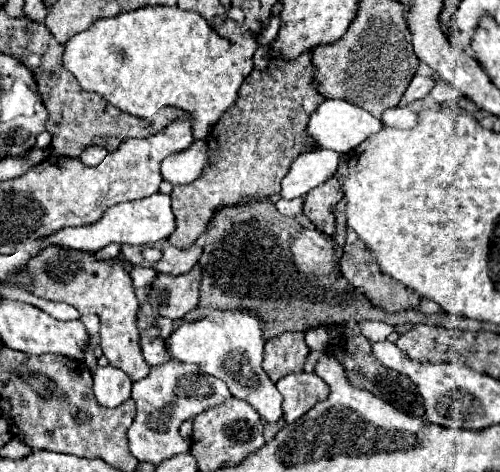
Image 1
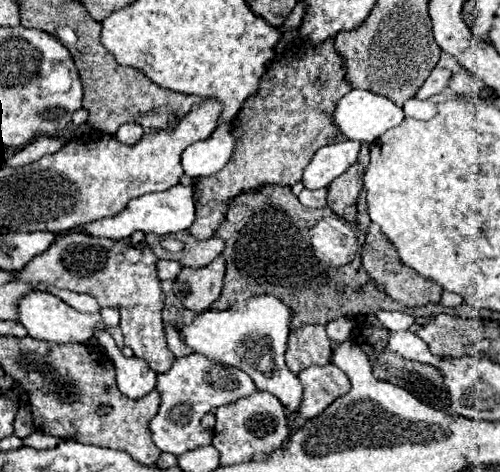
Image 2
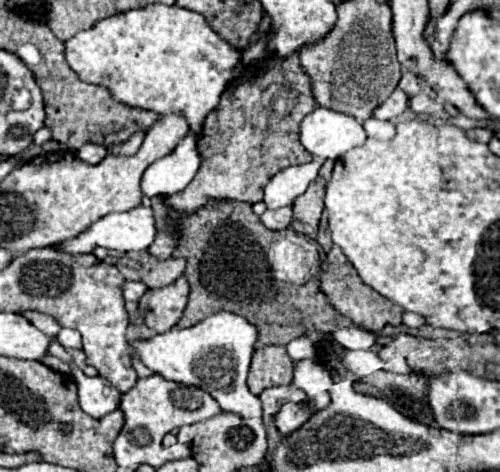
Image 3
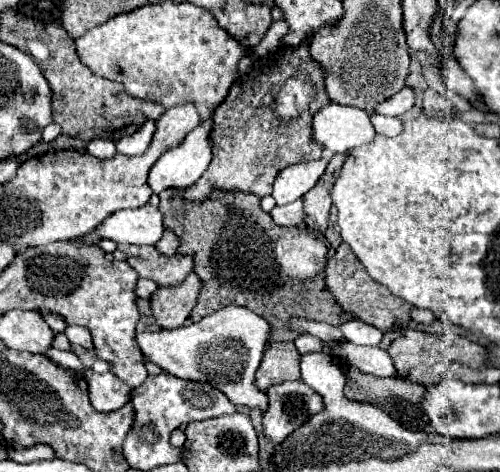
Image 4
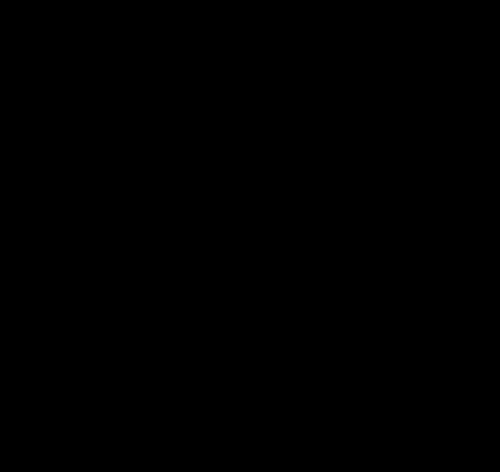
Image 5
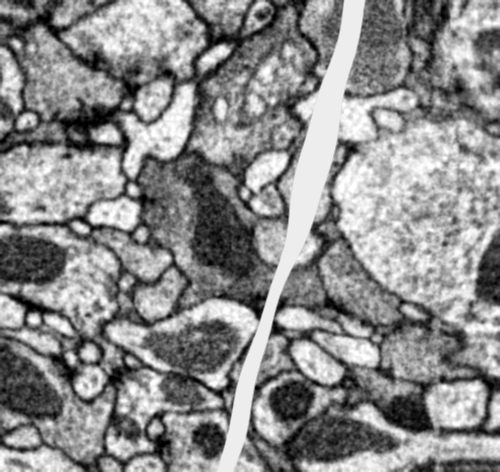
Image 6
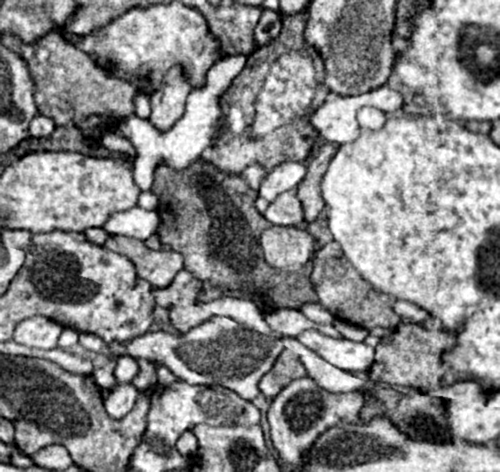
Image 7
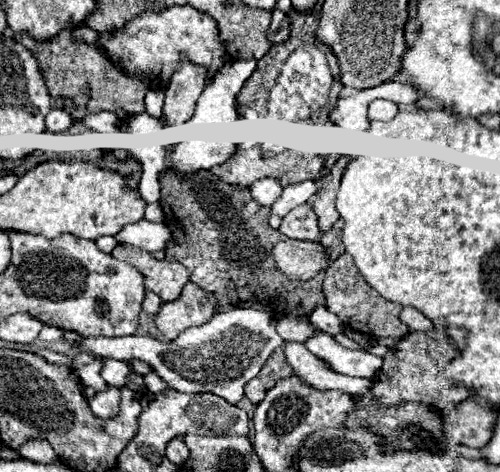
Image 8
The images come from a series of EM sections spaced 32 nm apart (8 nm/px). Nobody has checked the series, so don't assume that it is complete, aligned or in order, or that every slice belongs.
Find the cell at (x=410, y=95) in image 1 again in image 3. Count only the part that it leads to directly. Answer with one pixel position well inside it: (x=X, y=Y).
(x=398, y=102)

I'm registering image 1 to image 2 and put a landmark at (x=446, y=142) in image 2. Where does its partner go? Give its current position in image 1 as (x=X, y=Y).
(x=424, y=151)

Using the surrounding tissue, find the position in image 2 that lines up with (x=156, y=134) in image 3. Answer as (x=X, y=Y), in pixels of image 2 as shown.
(x=194, y=114)

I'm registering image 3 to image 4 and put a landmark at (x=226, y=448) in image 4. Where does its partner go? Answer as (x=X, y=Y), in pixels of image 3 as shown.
(x=235, y=444)

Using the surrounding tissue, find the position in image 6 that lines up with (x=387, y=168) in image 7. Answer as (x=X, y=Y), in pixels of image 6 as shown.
(x=406, y=169)

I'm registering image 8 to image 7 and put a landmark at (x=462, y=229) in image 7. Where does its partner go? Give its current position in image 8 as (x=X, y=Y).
(x=463, y=236)

